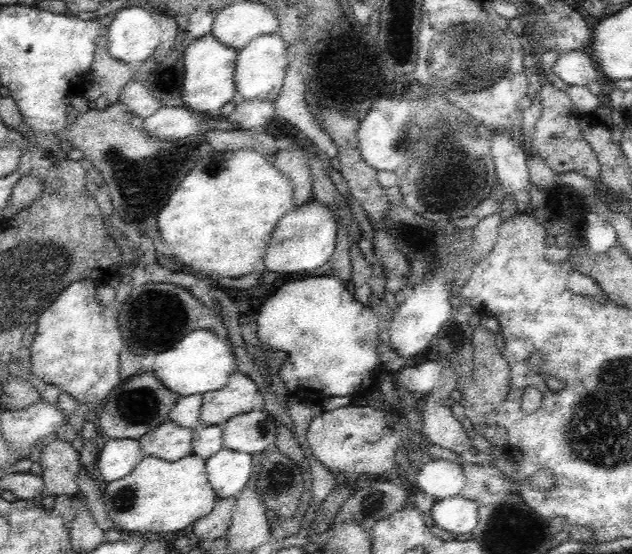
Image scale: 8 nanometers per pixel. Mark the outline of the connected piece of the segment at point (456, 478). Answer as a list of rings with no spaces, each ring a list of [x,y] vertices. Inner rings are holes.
[[[443,458],[424,463],[415,477],[416,489],[421,488],[437,499],[460,493],[464,481],[461,465]]]

